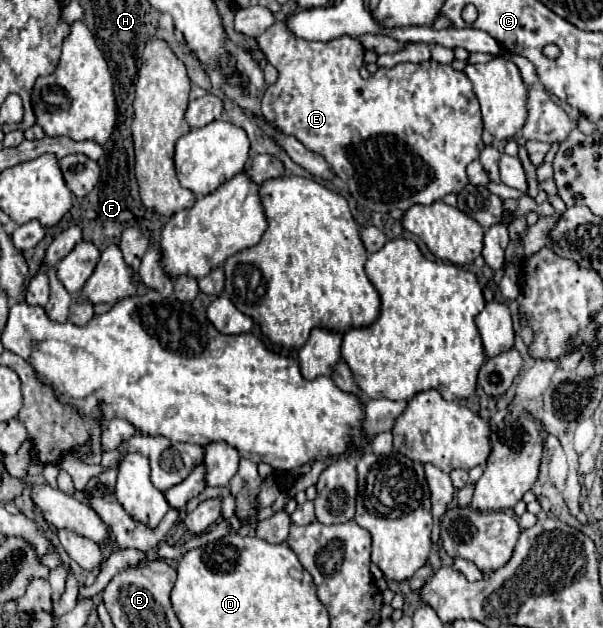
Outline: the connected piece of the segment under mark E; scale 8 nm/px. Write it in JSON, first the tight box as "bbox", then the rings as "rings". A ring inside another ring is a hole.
{"bbox":[256,22,482,212],"rings":[[[274,22],[266,32],[262,32],[260,36],[256,36],[256,44],[258,48],[264,52],[266,60],[278,70],[278,80],[276,84],[272,84],[270,88],[266,88],[264,96],[262,96],[262,108],[260,114],[270,120],[272,124],[276,124],[276,128],[280,128],[284,134],[292,134],[296,136],[308,150],[312,150],[314,154],[322,156],[330,170],[348,184],[348,190],[352,194],[352,198],[364,206],[370,208],[374,212],[392,212],[392,210],[408,210],[414,204],[432,204],[440,198],[444,198],[446,194],[458,194],[466,184],[466,166],[468,162],[476,160],[480,156],[480,146],[482,144],[482,118],[480,118],[480,106],[478,100],[474,96],[472,90],[472,82],[468,82],[468,76],[464,72],[454,70],[450,64],[440,64],[434,60],[428,62],[420,62],[420,64],[396,64],[394,68],[378,68],[376,74],[372,74],[368,80],[364,80],[358,72],[358,66],[354,64],[354,60],[362,60],[362,46],[358,44],[356,38],[350,36],[340,36],[328,42],[310,42],[304,38],[296,38],[292,32],[288,32],[288,28],[284,26],[284,22]],[[286,92],[292,96],[292,100],[286,104],[280,100],[280,94]]]}

